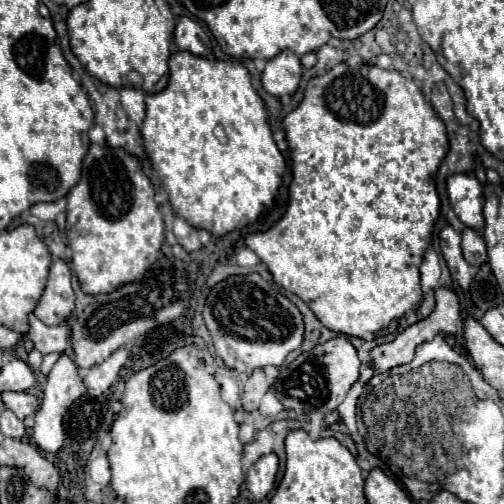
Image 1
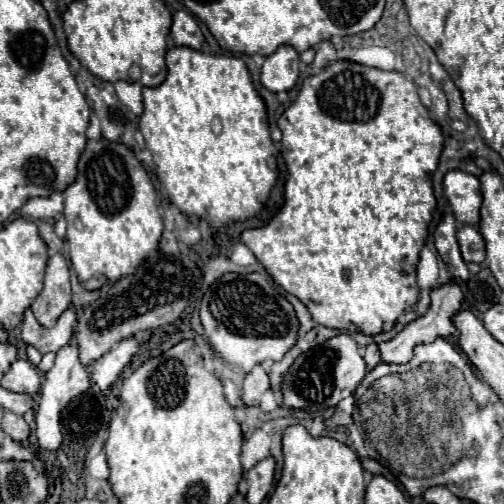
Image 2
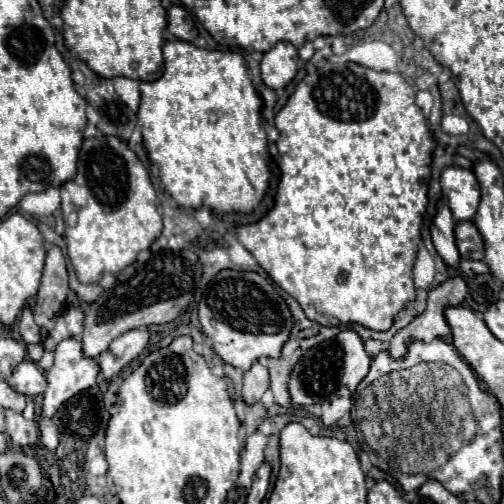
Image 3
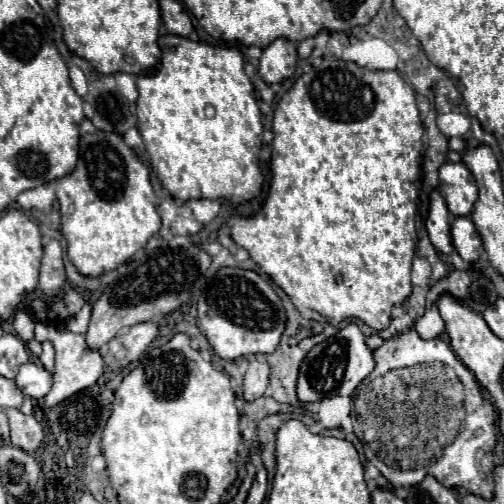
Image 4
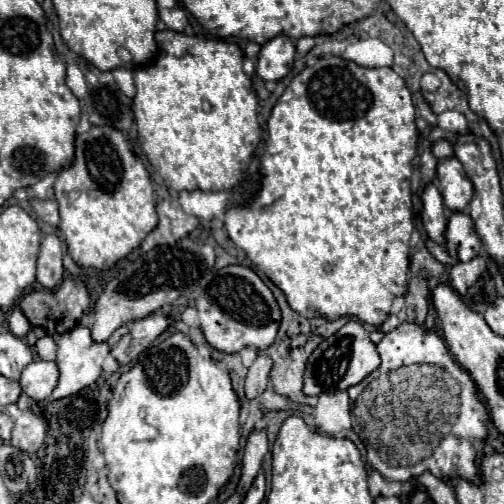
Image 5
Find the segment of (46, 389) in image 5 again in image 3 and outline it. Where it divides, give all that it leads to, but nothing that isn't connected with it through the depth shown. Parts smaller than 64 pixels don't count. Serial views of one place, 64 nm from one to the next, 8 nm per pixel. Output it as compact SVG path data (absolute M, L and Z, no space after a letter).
M22 360L16 366L16 372L12 372L8 378L8 384L12 384L12 388L24 396L38 396L46 390L46 376L38 364L32 360Z

